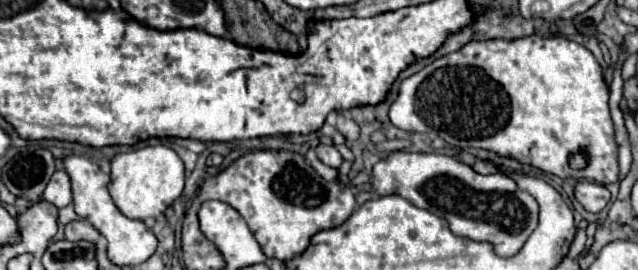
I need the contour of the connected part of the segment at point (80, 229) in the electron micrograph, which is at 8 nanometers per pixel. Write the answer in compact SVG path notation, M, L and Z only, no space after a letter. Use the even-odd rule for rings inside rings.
M83 219L73 221L73 225L67 225L65 233L67 233L65 235L67 241L91 241L91 243L95 243L99 239L99 231Z

